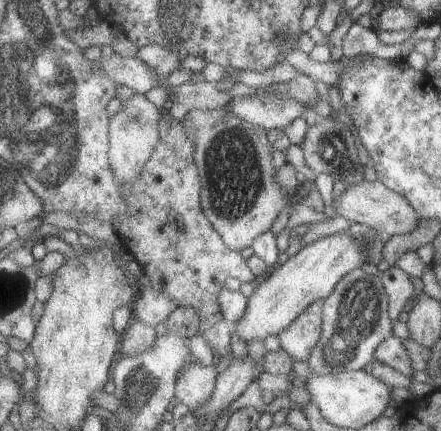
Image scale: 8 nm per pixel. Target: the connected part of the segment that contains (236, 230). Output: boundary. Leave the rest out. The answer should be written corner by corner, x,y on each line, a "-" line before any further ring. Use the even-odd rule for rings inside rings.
221,109
189,110
182,125
194,142
194,161
197,161
198,177
201,178
201,208
205,216
231,250
240,252
250,247
252,241
268,230
278,213
289,205
286,191
274,181
276,168
272,166
270,156
274,148
266,140
267,130

